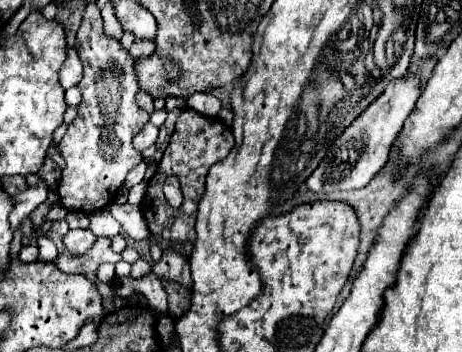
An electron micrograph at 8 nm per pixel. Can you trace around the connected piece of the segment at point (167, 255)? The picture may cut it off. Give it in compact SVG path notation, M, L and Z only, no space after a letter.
M168 247L162 251L162 257L160 261L154 263L152 271L160 277L160 279L168 279L168 281L178 281L180 285L184 287L192 287L192 281L190 281L190 263L188 259L178 253L176 249Z

